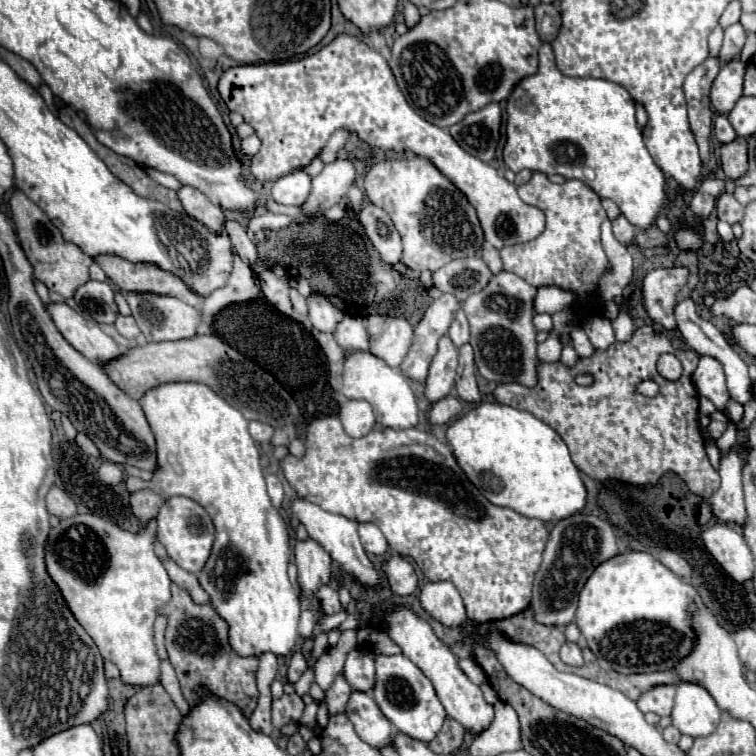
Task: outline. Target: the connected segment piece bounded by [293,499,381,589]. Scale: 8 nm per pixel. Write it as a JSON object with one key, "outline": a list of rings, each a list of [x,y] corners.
{"outline":[[[297,499],[293,501],[293,513],[297,515],[297,519],[305,525],[309,537],[313,541],[317,541],[329,555],[331,559],[335,559],[343,571],[347,571],[359,585],[373,589],[375,585],[381,583],[381,571],[375,567],[375,563],[369,559],[369,555],[363,551],[361,543],[359,543],[359,535],[357,535],[357,523],[343,517],[343,515],[335,515],[329,511],[323,511],[321,507],[305,501],[305,499]]]}

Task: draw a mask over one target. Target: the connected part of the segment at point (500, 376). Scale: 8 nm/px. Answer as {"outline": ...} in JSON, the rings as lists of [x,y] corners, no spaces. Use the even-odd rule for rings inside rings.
{"outline":[[[501,271],[489,279],[489,285],[463,303],[471,325],[469,343],[475,349],[475,365],[479,373],[493,383],[537,385],[537,329],[533,327],[533,297],[537,289],[509,271]]]}

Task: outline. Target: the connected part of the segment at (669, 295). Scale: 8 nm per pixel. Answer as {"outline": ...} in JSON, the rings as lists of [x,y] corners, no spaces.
{"outline":[[[669,267],[669,269],[653,269],[643,277],[643,301],[645,301],[645,309],[649,313],[649,317],[659,323],[661,327],[665,327],[667,331],[675,331],[677,329],[677,321],[675,321],[675,297],[677,293],[683,289],[683,285],[689,279],[689,269],[687,267]]]}

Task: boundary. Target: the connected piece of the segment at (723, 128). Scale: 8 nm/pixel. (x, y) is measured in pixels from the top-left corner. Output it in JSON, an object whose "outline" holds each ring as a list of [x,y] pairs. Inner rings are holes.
{"outline":[[[719,115],[715,119],[715,129],[713,131],[715,131],[715,137],[719,139],[719,143],[731,143],[737,137],[737,133],[733,131],[733,127],[731,127],[731,123],[725,115]]]}

